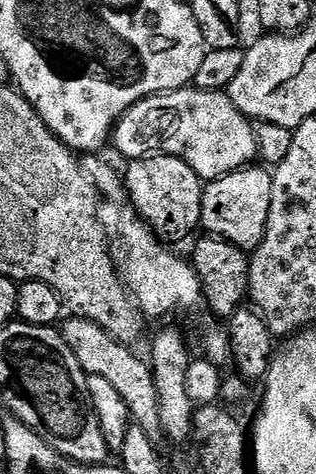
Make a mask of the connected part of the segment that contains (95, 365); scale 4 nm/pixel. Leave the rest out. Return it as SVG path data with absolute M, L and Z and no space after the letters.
M70 317L61 324L62 336L68 341L72 353L76 353L76 361L80 361L82 368L86 370L87 376L95 375L104 377L126 403L130 410L131 420L148 433L148 437L158 441L163 438L161 407L158 404L158 394L154 384L151 364L139 352L131 351L120 341L116 341L100 325L96 325L91 319L81 317Z

